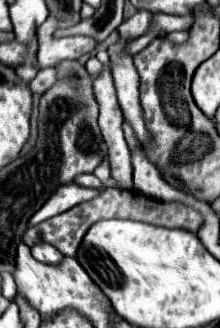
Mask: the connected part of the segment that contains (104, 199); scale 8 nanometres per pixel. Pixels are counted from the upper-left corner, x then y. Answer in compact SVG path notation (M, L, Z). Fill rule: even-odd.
M106 189L102 195L94 197L92 201L86 201L86 203L80 203L72 209L68 209L66 213L60 213L52 219L46 219L44 223L38 223L34 225L32 229L26 229L24 233L24 243L28 247L32 247L34 243L42 243L42 245L34 245L32 247L32 257L40 263L50 263L50 265L58 265L58 261L62 261L62 255L68 255L68 257L74 257L76 251L78 251L78 245L84 237L84 233L90 229L90 225L94 225L96 221L100 219L134 219L134 221L142 221L142 223L150 223L150 225L160 225L160 227L178 227L178 229L186 229L186 231L194 231L198 233L198 229L202 227L204 219L202 215L192 209L192 207L186 207L186 205L180 205L180 203L164 203L164 201L158 201L158 199L150 199L138 191L120 191L120 189Z

